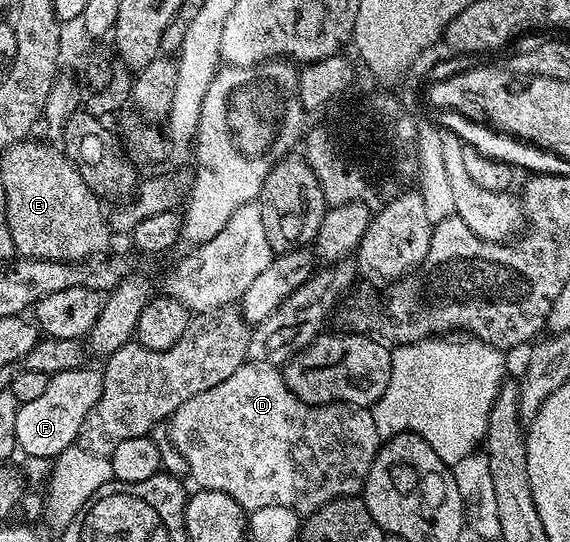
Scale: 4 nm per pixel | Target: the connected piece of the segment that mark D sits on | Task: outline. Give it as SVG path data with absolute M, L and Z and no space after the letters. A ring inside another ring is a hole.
M248 361L229 380L221 380L221 384L213 384L213 388L205 388L205 392L197 392L181 408L177 408L169 419L169 442L175 445L177 453L183 457L189 473L195 477L195 486L212 490L213 492L225 492L225 496L233 496L237 504L243 506L244 511L250 512L257 508L266 508L269 504L281 504L281 508L296 510L301 516L320 510L325 504L329 504L334 498L349 498L358 495L363 489L363 481L367 479L369 468L375 459L375 453L379 451L381 439L377 432L377 424L373 420L370 409L362 406L348 406L345 402L330 402L327 406L314 406L289 392L289 388L283 379L283 371L280 367L270 364L260 364Z

